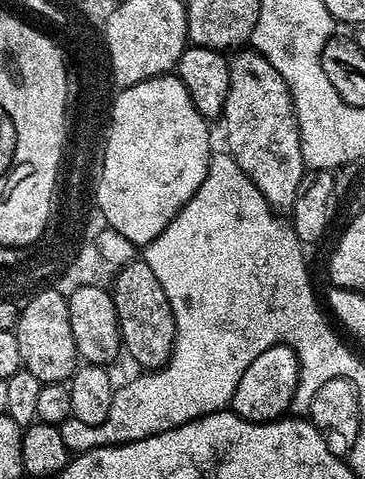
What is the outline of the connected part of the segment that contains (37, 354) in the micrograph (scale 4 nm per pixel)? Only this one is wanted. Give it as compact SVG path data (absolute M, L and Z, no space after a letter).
M42 290L24 300L16 332L19 337L19 357L21 358L22 368L30 371L34 377L39 377L42 385L46 383L68 384L79 366L75 336L71 334L71 313L69 312L68 298L58 291Z

